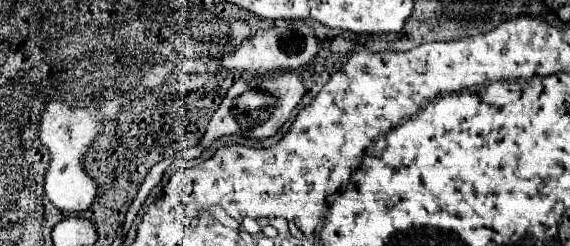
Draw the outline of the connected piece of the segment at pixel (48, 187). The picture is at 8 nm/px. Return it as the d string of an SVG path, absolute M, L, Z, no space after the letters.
M50 103L40 121L40 139L50 151L50 167L46 171L44 193L60 209L70 213L86 211L96 197L96 183L84 169L84 153L100 135L104 119L94 107L68 107L64 103Z

